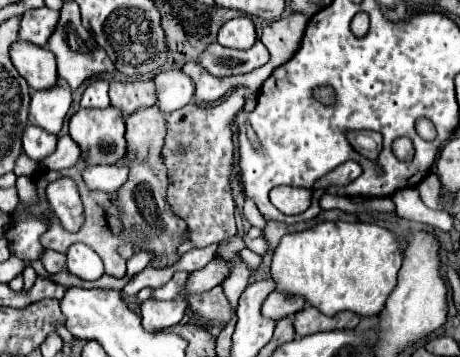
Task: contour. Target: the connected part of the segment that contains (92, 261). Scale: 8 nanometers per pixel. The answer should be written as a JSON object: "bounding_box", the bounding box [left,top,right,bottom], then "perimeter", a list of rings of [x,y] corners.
{"bounding_box":[66,244,104,280],"perimeter":[[[72,244],[68,248],[66,270],[80,280],[98,280],[104,274],[100,256],[86,244]]]}

